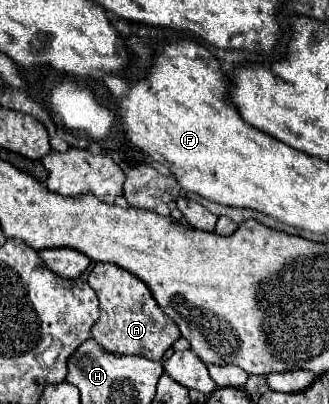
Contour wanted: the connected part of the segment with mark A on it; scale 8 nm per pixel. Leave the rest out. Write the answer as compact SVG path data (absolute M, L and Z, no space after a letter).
M96 263L88 275L88 285L100 299L100 319L92 327L92 337L110 353L142 355L160 361L166 349L180 339L176 323L158 307L146 283L112 263Z

